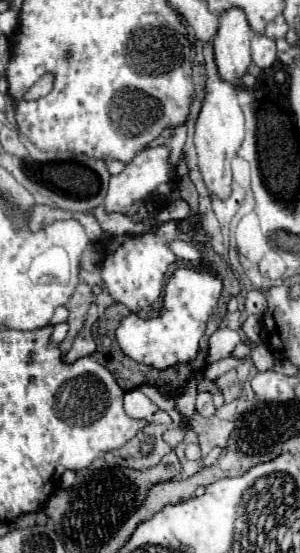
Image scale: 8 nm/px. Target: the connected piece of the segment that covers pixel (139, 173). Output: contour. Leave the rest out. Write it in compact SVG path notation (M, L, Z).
M158 146L158 148L138 152L136 158L130 164L126 164L124 172L110 178L110 188L108 188L108 194L106 194L106 200L104 200L106 210L124 214L134 200L150 200L150 194L162 182L170 182L174 178L174 172L168 166L168 154L170 154L170 150L166 146Z

